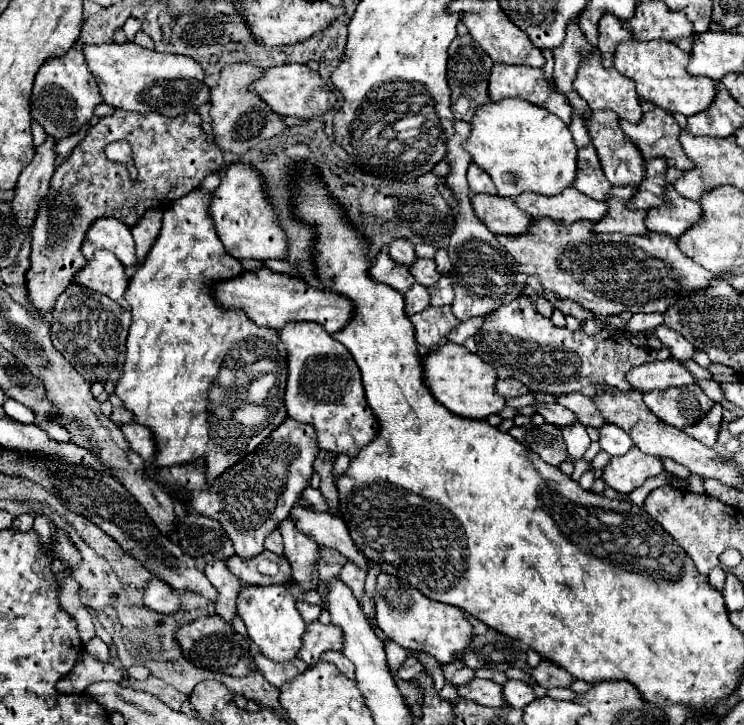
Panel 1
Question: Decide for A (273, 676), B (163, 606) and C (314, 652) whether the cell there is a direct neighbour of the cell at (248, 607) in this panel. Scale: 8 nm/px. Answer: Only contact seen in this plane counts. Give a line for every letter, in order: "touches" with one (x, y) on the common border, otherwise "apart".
A: touches (275, 660)
B: apart
C: touches (301, 640)

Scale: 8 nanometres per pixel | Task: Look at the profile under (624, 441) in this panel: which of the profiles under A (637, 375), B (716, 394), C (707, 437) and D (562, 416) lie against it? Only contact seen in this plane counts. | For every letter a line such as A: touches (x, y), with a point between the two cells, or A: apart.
A: apart
B: apart
C: apart
D: apart

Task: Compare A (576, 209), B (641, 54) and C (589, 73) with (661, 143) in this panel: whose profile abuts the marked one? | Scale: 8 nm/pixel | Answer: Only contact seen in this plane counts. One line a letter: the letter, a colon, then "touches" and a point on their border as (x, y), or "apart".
A: apart
B: touches (656, 105)
C: touches (640, 117)

